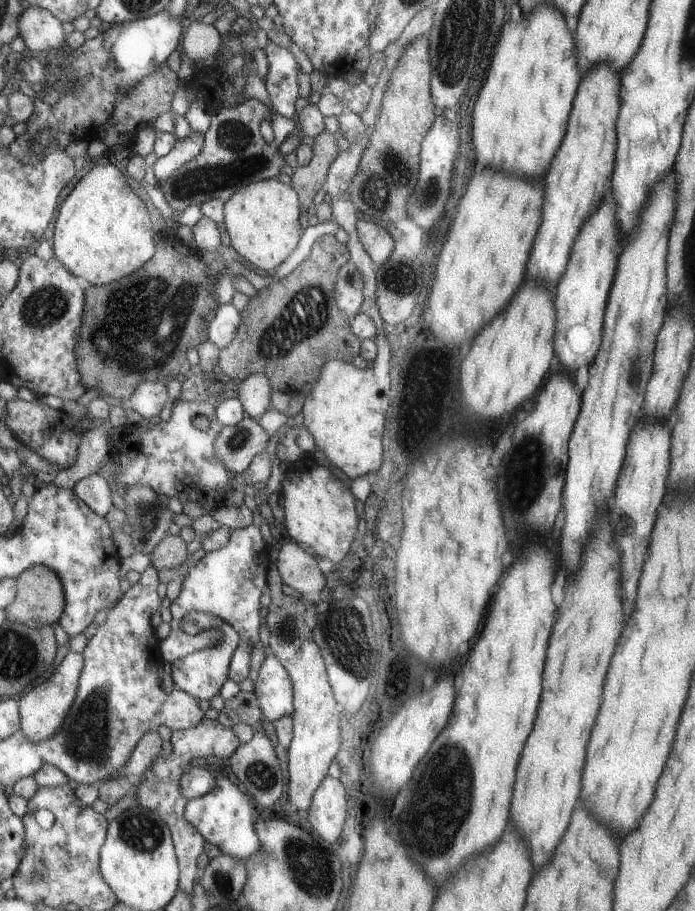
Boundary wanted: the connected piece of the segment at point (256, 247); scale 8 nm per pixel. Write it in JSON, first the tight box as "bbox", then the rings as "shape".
{"bbox":[225,179,302,272],"shape":[[[267,179],[243,187],[225,202],[225,224],[230,235],[231,246],[240,255],[243,262],[248,262],[256,269],[272,272],[286,261],[286,258],[294,252],[298,246],[298,240],[302,236],[300,226],[300,206],[298,194],[293,186],[286,185],[276,179]]]}

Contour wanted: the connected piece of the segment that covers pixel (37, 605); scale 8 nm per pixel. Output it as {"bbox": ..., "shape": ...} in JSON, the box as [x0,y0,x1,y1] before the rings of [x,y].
{"bbox":[7,565,68,629],"shape":[[[34,565],[19,577],[19,596],[7,610],[7,618],[26,624],[29,628],[44,629],[46,625],[56,625],[65,616],[68,600],[64,580],[56,569],[47,565]]]}

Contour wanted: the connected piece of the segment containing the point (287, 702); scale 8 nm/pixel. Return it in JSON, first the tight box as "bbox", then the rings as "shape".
{"bbox":[254,653,293,723],"shape":[[[271,653],[258,672],[254,694],[263,720],[274,723],[293,715],[293,680],[285,666]]]}

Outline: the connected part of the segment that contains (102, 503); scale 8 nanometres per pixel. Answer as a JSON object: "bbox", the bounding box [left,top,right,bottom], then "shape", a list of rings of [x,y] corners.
{"bbox":[74,473,114,517],"shape":[[[97,473],[80,480],[74,490],[95,512],[106,517],[114,508],[110,483],[102,473]]]}

